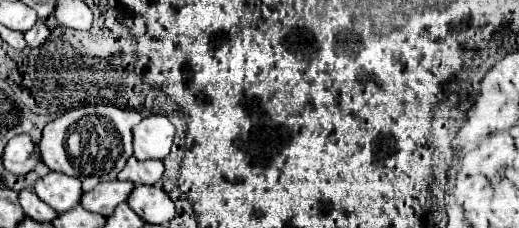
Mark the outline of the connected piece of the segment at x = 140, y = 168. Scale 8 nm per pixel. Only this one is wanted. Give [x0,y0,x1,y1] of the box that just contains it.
[117,156,165,186]

